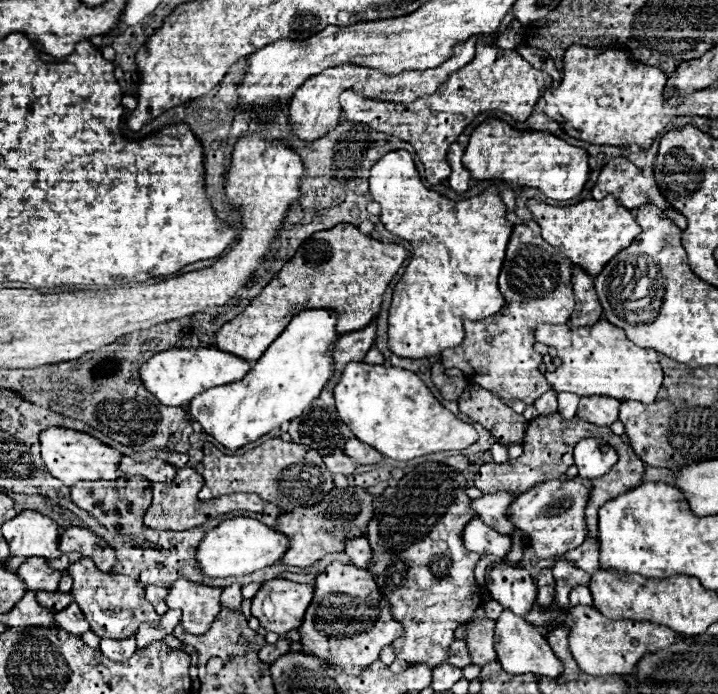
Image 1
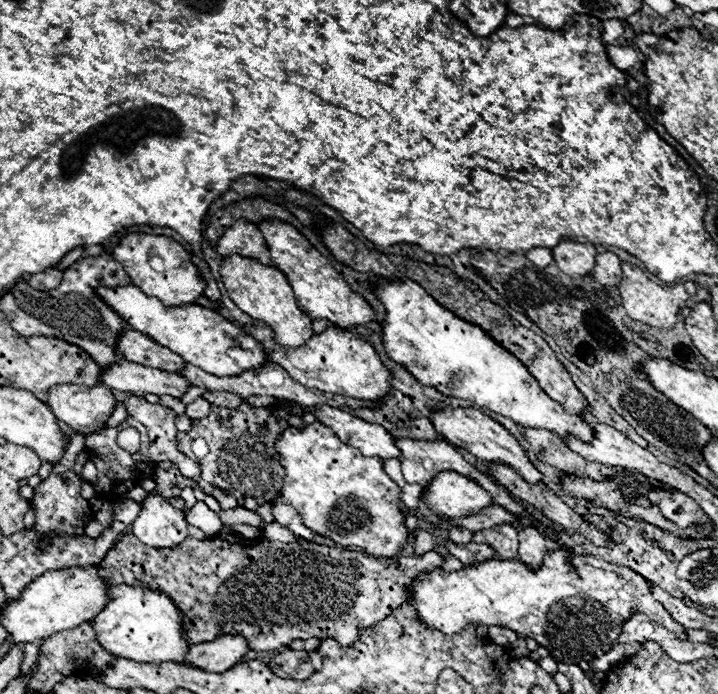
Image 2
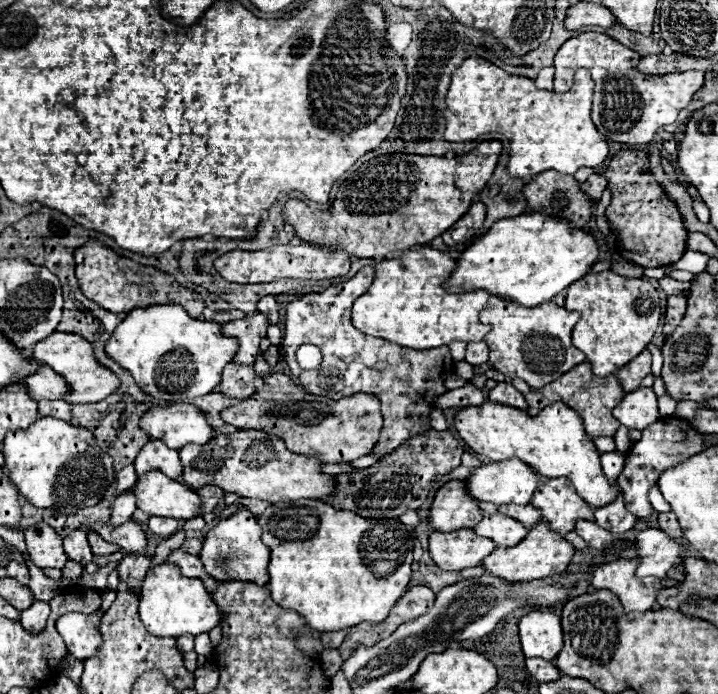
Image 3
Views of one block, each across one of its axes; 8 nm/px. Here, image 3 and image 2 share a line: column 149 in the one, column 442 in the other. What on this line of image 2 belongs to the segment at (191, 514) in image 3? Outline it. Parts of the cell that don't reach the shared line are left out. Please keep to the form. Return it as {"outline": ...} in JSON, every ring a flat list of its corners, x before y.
{"outline":[[456,472,438,474,436,482,424,490,424,502,436,514,450,518,466,518,494,504,492,496,480,484]]}

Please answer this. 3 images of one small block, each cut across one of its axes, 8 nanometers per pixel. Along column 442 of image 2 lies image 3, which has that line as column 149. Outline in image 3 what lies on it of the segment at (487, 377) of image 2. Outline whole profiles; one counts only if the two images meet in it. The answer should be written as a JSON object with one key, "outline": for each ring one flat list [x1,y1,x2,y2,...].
{"outline":[[158,304,132,310,106,342,106,354,132,374,142,392,166,400,190,400,210,394,222,380,222,368,234,360,236,338,224,338,220,324,194,320,182,306]]}

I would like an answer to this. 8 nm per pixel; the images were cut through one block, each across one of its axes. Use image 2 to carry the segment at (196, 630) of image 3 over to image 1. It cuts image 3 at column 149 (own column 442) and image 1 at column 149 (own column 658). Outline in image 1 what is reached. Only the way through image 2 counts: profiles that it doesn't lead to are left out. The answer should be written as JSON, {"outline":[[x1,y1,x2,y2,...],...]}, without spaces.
{"outline":[[82,558,66,568,66,574,72,576,72,594,76,604,80,606,84,618,90,622,90,630,98,634,100,638,112,638,112,640,126,640,134,636,134,630,138,630,144,622,158,622,158,614,154,606,144,598,144,590,136,580,122,574,108,574,100,572,90,558]]}

